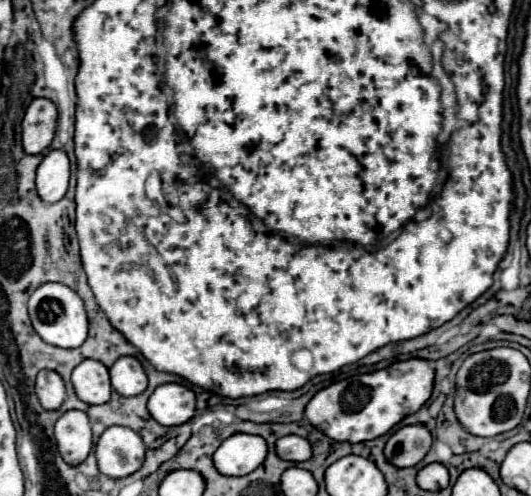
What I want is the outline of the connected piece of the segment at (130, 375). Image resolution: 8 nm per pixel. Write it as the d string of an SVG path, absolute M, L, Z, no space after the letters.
M122 356L110 366L110 378L112 378L112 388L122 394L122 396L138 396L146 390L148 378L134 356Z

